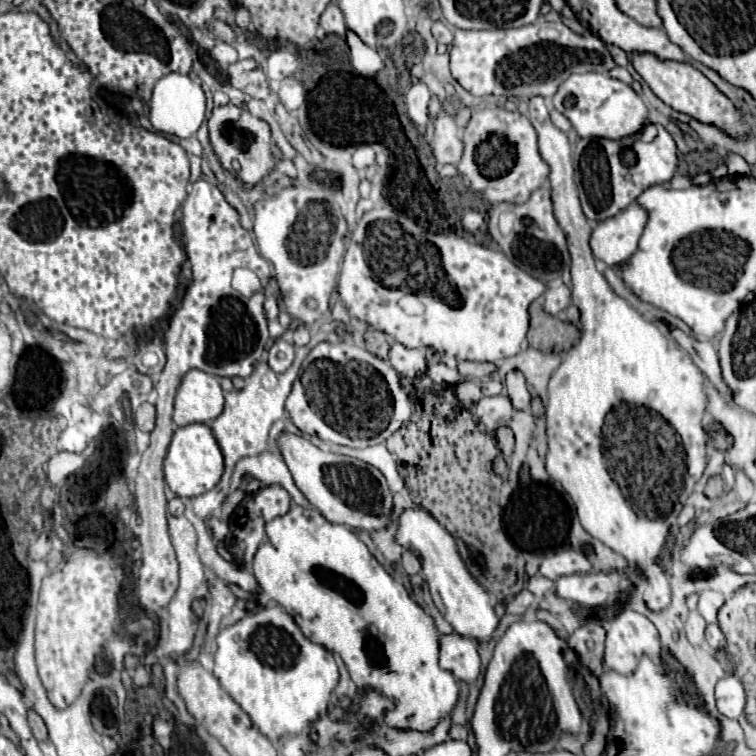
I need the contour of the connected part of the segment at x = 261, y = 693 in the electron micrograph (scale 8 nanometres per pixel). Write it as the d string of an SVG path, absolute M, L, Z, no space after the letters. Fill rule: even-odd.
M264 607L218 633L214 675L218 677L222 689L226 689L230 697L234 697L234 701L250 715L256 729L270 741L278 741L280 737L310 729L312 721L326 711L330 695L338 683L338 665L326 647L312 643L302 635L294 619L282 607Z

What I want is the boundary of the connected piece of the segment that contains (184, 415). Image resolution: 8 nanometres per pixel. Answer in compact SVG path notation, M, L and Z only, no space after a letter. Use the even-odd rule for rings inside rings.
M192 369L182 377L174 399L174 423L208 423L224 409L224 393L218 377Z

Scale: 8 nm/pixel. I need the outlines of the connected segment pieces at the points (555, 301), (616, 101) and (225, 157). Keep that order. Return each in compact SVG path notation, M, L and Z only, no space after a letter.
M566 285L560 287L552 287L546 291L546 301L544 301L544 311L550 315L556 315L560 311L564 311L570 305L570 289Z
M574 73L570 75L552 97L552 103L574 125L580 137L606 137L622 139L636 135L648 123L648 109L642 97L626 83L602 73Z
M236 105L214 107L208 119L208 131L210 131L212 147L222 167L234 173L242 183L254 185L276 167L276 159L280 153L270 139L270 127L262 119L256 119L254 115L250 115L248 109L236 107Z

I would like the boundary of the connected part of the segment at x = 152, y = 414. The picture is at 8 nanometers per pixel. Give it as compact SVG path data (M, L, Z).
M142 403L142 405L138 407L136 415L134 415L134 421L136 421L136 425L138 425L142 431L150 433L150 431L154 429L154 425L156 425L156 409L154 409L154 405Z

